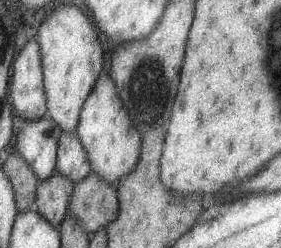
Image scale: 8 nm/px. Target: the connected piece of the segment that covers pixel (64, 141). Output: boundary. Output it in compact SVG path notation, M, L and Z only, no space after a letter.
M61 132L58 142L57 171L76 184L92 171L86 150L75 132Z

